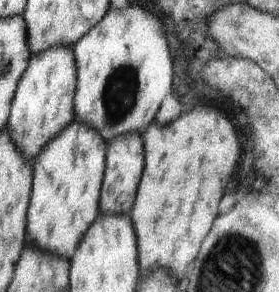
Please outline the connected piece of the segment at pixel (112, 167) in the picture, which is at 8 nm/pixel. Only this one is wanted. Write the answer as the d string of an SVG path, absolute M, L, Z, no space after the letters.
M142 134L122 135L109 144L105 180L101 190L102 215L128 215L137 201L141 178L145 172L145 143Z

